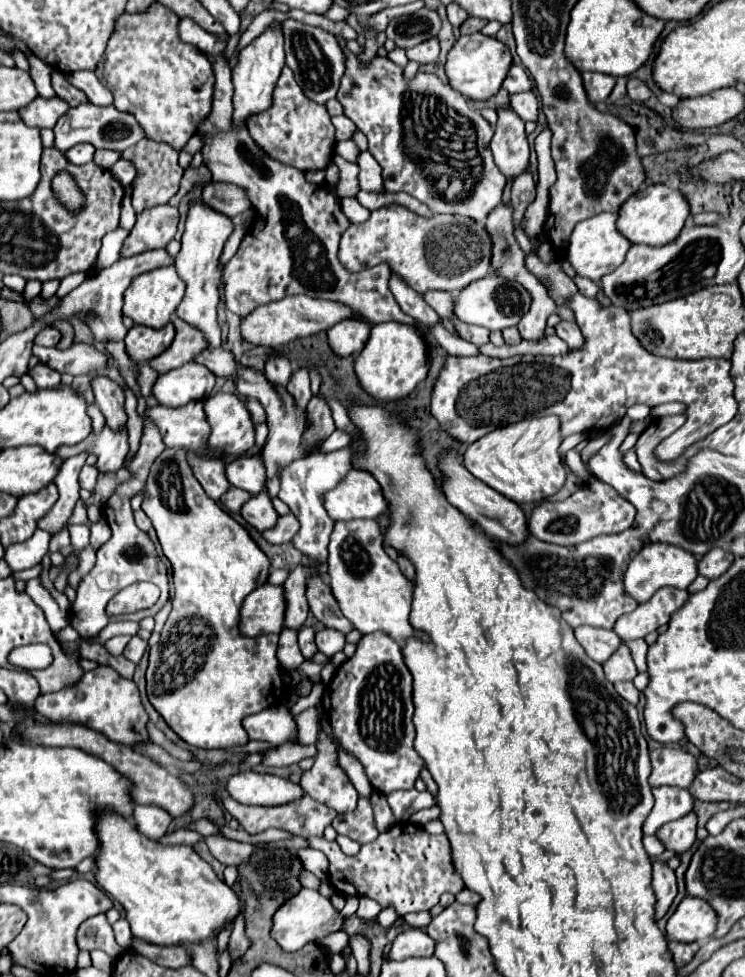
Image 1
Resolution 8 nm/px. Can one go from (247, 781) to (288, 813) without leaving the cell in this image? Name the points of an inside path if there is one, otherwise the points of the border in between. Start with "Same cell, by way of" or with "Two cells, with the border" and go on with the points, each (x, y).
Two cells, with the border (226, 786), (229, 794), (237, 802), (248, 805), (278, 806), (288, 804), (289, 802), (296, 802), (306, 797), (306, 795)

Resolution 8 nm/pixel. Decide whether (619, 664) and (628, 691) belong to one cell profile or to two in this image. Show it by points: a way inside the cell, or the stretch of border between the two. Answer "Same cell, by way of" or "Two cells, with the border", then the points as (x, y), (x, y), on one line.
Two cells, with the border (615, 685), (617, 682), (633, 681)

